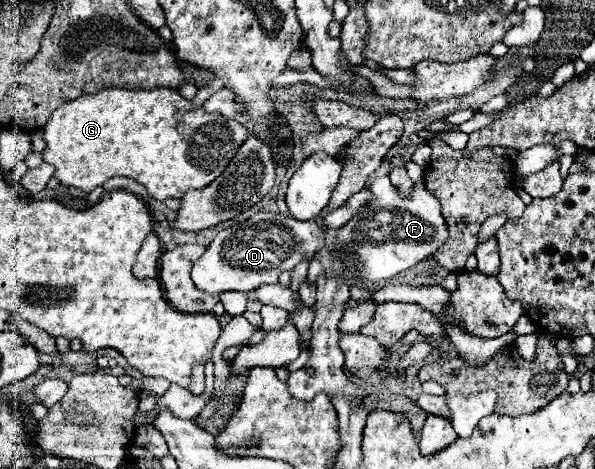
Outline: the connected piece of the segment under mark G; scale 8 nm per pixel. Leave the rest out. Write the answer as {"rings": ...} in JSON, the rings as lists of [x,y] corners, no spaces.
{"rings":[[[106,88],[106,90],[100,90],[98,94],[84,94],[84,96],[76,98],[76,100],[72,100],[72,102],[66,102],[66,104],[58,106],[56,112],[52,112],[50,120],[48,120],[46,126],[44,126],[44,140],[46,140],[48,146],[46,146],[46,150],[42,152],[42,156],[44,156],[44,160],[46,160],[48,164],[44,162],[40,168],[28,170],[26,176],[22,178],[22,186],[34,196],[34,194],[38,194],[40,190],[46,188],[46,182],[48,182],[48,180],[52,178],[52,174],[54,174],[54,176],[60,180],[60,184],[64,184],[64,186],[74,186],[74,188],[80,188],[80,190],[84,190],[84,192],[92,192],[94,188],[102,186],[108,178],[126,176],[126,178],[132,178],[132,180],[140,182],[142,186],[146,186],[148,194],[150,194],[154,200],[164,202],[166,198],[182,198],[188,190],[204,188],[204,186],[208,186],[214,178],[218,178],[218,176],[224,172],[224,168],[228,166],[228,162],[232,160],[232,156],[236,154],[236,150],[238,150],[238,148],[242,146],[242,142],[246,140],[246,136],[248,136],[248,130],[246,130],[240,122],[236,122],[236,120],[232,120],[232,118],[224,118],[222,114],[216,114],[216,112],[208,114],[204,108],[192,108],[190,102],[188,102],[186,98],[180,96],[178,90],[170,90],[170,88],[156,88],[156,90]]]}

